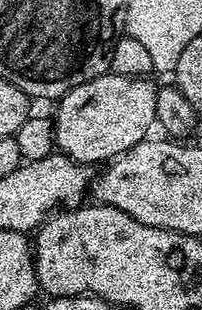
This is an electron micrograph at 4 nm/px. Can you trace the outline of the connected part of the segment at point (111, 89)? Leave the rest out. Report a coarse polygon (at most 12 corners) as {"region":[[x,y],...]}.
{"region":[[107,74],[65,92],[57,151],[102,166],[147,139],[159,85]]}

